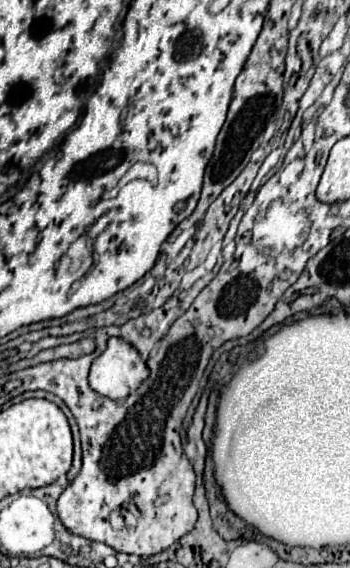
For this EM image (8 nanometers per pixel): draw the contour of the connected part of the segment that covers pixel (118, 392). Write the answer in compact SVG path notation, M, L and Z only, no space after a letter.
M109 338L107 350L91 364L89 386L101 396L123 400L133 394L147 376L149 368L133 344L123 338Z

